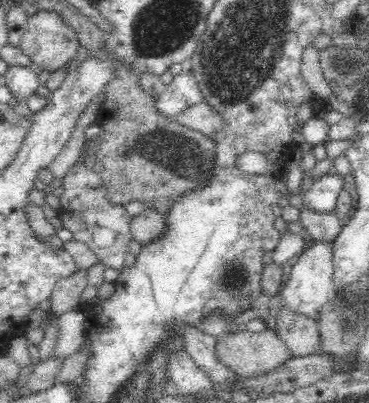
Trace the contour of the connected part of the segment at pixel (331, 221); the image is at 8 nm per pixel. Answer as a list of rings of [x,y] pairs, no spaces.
[[[304,206],[300,207],[299,221],[302,224],[303,232],[309,234],[314,241],[332,243],[340,230],[346,223],[345,217],[340,217],[334,213],[320,213],[308,210]]]

